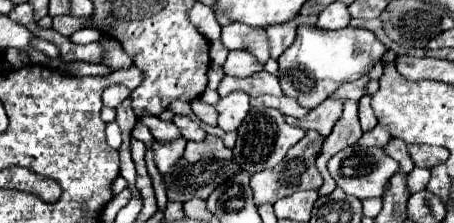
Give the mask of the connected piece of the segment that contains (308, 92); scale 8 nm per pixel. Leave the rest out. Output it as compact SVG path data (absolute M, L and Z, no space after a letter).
M300 26L296 40L278 58L278 78L286 96L296 98L304 108L312 110L322 104L344 82L352 82L368 74L382 60L388 48L370 32L346 26L342 30L320 30L316 26Z

